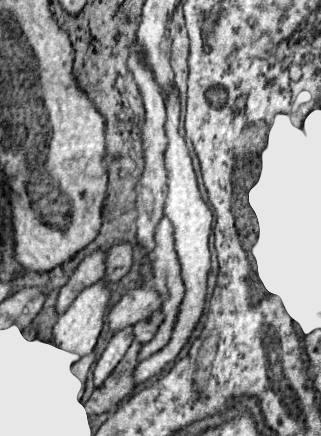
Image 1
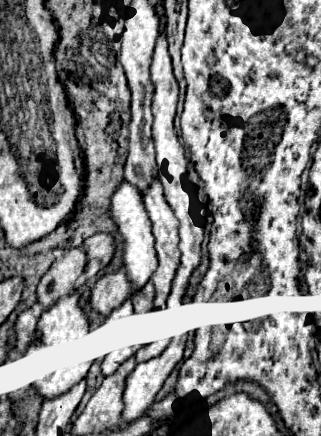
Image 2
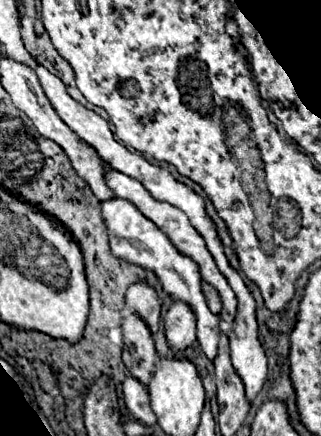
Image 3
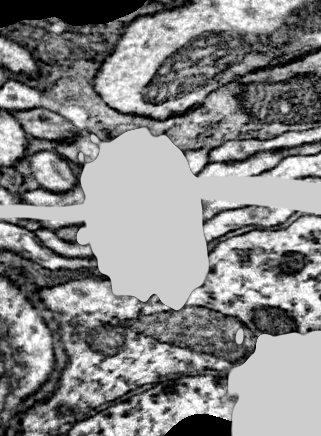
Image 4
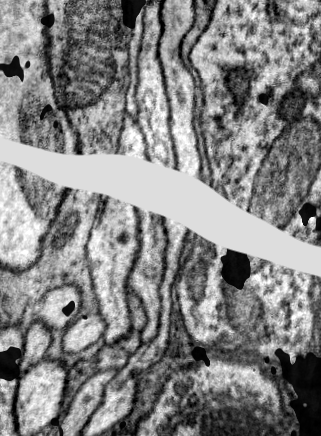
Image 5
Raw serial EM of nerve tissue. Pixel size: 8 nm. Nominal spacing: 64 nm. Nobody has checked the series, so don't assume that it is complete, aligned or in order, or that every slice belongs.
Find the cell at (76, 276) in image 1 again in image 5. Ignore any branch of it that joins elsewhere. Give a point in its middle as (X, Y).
(38, 339)

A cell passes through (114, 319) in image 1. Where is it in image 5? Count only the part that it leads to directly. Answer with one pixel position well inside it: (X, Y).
(87, 331)

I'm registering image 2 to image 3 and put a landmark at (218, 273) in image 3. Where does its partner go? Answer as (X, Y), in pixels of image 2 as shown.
(165, 284)

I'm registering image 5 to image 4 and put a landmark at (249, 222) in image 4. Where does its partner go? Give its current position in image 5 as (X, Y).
(184, 109)

